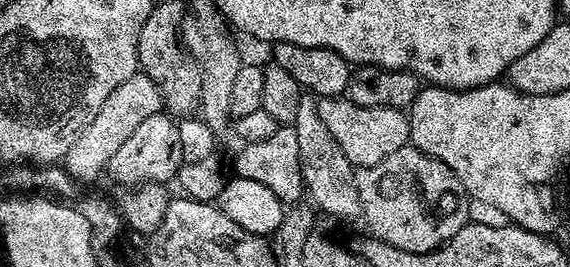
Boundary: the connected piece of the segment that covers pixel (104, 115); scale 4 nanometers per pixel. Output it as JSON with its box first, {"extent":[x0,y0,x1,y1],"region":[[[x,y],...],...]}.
{"extent":[64,71,163,183],"region":[[[139,71],[132,75],[132,79],[124,79],[124,83],[120,83],[120,87],[116,87],[116,91],[104,99],[104,107],[100,107],[96,119],[88,123],[84,135],[80,135],[80,139],[68,147],[64,158],[65,170],[78,183],[96,180],[98,172],[101,169],[103,172],[109,166],[112,155],[120,151],[120,146],[128,140],[128,135],[132,135],[132,131],[136,131],[136,127],[140,127],[148,115],[156,115],[163,112],[163,109],[160,91],[146,73]]]}

